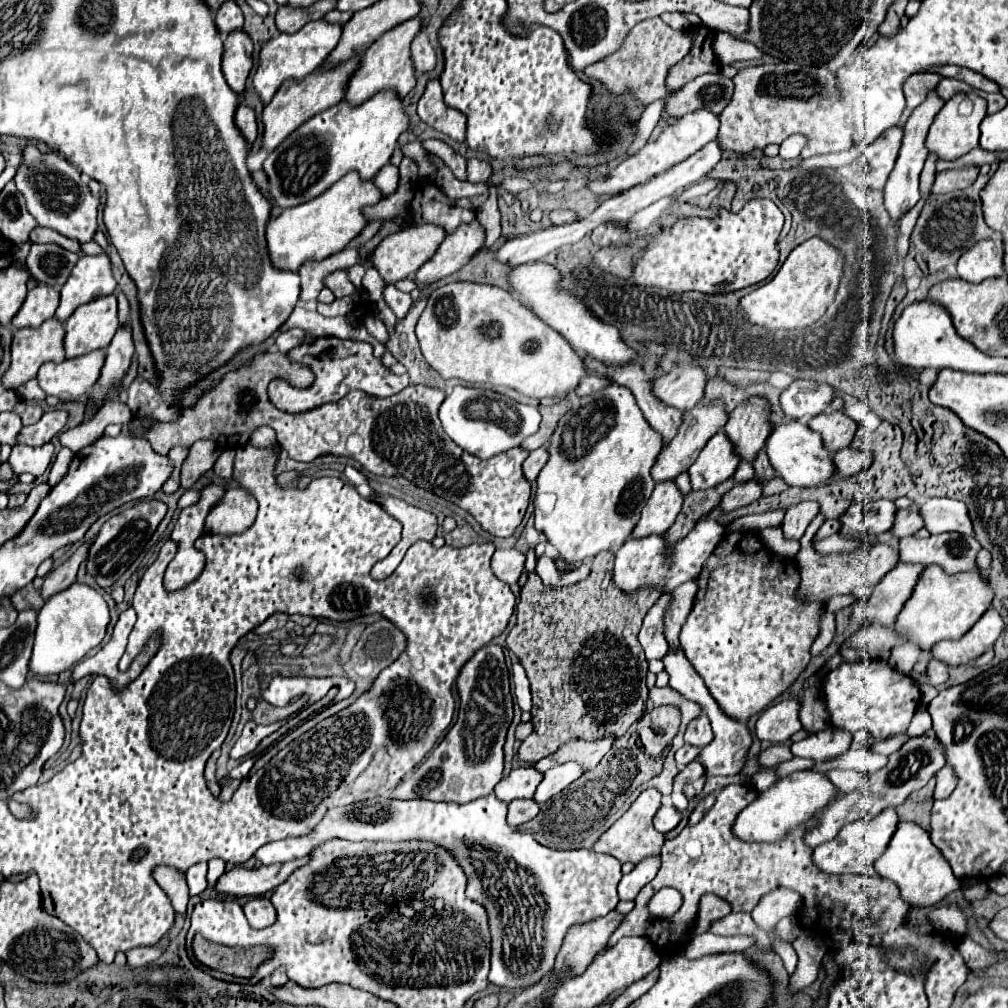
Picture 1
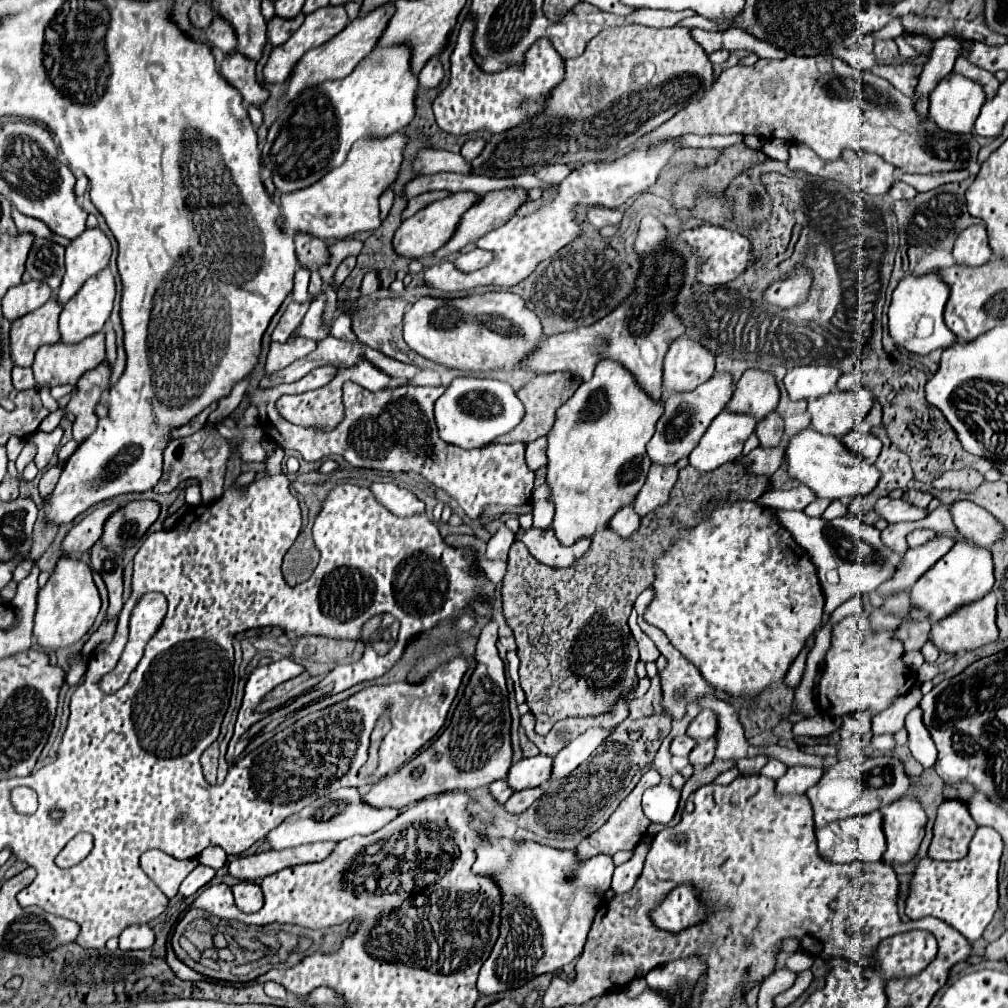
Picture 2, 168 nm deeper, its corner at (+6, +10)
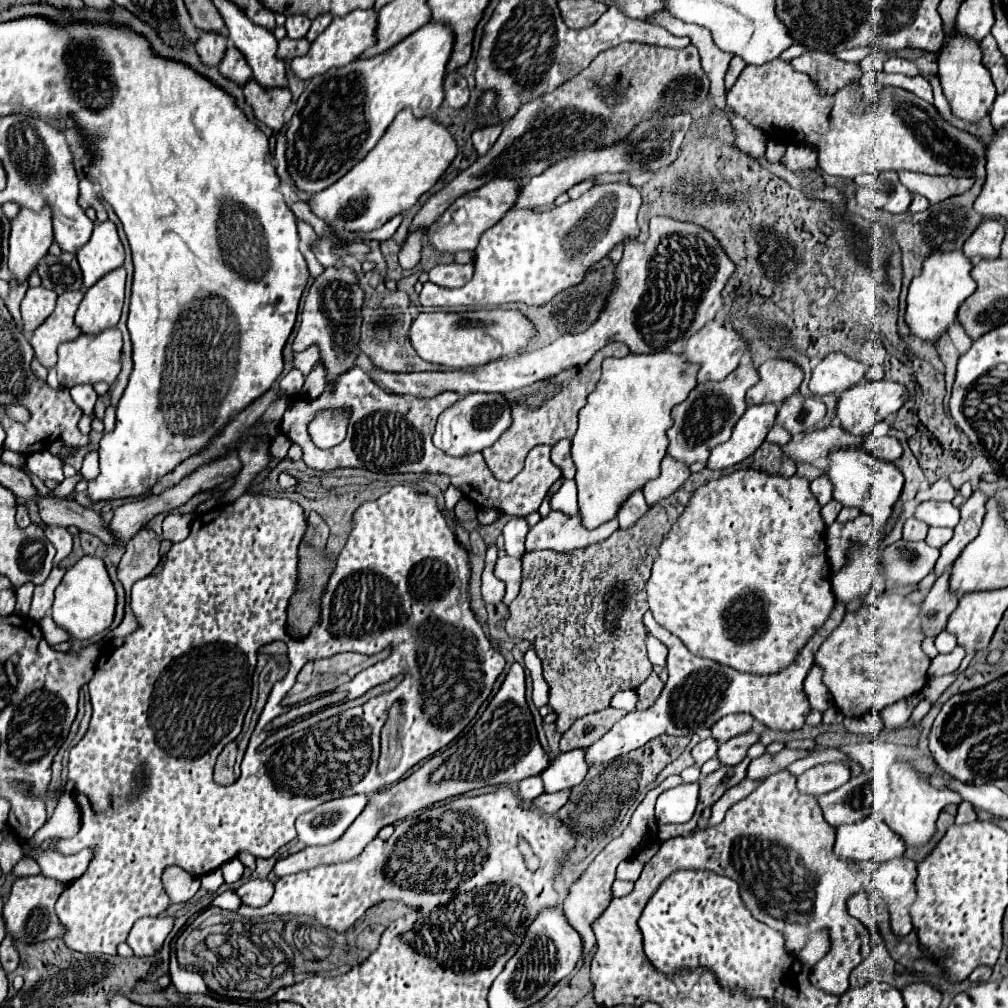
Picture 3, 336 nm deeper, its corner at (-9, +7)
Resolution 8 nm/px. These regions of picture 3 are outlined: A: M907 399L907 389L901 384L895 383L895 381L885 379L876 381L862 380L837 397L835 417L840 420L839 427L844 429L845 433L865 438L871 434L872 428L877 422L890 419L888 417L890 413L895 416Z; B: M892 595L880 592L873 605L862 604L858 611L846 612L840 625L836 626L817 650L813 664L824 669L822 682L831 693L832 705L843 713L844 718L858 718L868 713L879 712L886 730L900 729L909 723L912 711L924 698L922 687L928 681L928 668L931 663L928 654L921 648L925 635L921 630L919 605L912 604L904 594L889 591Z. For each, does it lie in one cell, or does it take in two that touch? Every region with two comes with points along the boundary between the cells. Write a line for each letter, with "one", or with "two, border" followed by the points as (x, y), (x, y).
A: one
B: two, border (921, 692), (916, 692), (906, 698), (897, 700), (885, 706), (879, 712)

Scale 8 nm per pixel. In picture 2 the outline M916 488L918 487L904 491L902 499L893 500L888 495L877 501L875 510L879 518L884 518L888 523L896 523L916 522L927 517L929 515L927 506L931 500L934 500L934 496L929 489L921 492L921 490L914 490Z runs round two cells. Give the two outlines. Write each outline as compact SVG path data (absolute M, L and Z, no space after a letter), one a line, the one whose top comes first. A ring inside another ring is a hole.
M912 487L909 490L904 491L902 500L906 502L913 503L914 506L918 507L927 507L929 506L929 502L934 500L934 496L929 489L925 489L925 492L921 492L921 490L914 490L918 487Z
M889 495L876 502L875 510L879 518L884 518L888 523L916 522L916 520L923 520L929 515L927 507L914 506L913 503L902 499L893 500L889 498Z

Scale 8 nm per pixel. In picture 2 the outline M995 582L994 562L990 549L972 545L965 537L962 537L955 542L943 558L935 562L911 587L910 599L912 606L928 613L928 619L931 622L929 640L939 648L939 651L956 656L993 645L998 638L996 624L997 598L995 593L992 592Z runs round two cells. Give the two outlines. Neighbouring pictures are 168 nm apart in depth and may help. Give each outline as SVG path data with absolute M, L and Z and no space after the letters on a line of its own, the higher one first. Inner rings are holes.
M965 537L957 540L951 550L935 562L910 589L912 606L928 613L929 621L939 621L961 606L983 598L992 591L996 578L990 549L968 542Z
M989 591L983 598L975 599L973 602L961 606L955 612L948 614L946 618L931 623L929 640L939 648L939 651L954 656L993 645L998 638L996 604L995 593Z

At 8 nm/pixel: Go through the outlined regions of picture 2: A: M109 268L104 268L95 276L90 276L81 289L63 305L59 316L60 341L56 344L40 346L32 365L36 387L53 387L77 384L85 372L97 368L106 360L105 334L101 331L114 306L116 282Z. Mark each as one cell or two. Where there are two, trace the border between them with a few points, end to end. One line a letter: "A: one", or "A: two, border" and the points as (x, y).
A: two, border (100, 331), (74, 343), (60, 341)

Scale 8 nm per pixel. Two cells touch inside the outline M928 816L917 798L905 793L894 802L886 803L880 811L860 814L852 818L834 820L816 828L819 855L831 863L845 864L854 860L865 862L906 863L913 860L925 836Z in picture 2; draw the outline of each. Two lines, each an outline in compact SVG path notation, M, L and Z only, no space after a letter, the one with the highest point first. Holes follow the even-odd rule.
M905 793L894 802L886 803L880 813L887 845L882 861L892 865L913 860L925 836L928 822L921 802Z
M880 811L860 814L852 818L834 820L829 824L816 828L816 841L819 855L831 863L845 864L854 860L879 862L887 851L886 838L882 829L882 814Z

